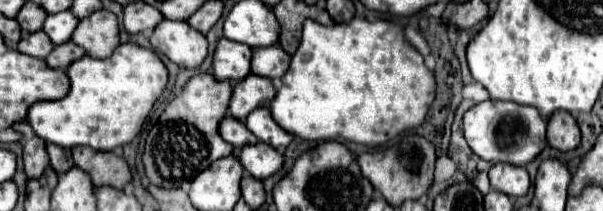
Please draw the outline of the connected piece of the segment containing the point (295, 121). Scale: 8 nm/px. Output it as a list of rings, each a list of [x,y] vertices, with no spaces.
[[[353,18],[347,24],[333,26],[307,20],[303,24],[303,38],[293,54],[291,68],[281,82],[283,86],[277,90],[277,96],[271,102],[273,120],[289,134],[313,142],[345,138],[355,144],[373,148],[381,146],[397,134],[421,126],[429,106],[435,100],[435,74],[425,66],[423,56],[409,44],[405,30],[387,20],[369,22],[363,18]]]

